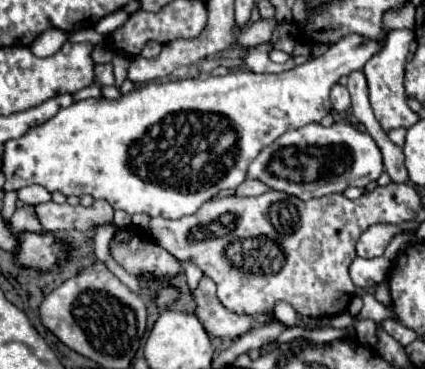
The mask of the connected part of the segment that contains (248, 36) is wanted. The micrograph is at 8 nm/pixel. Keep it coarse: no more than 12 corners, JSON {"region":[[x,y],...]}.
{"region":[[264,19],[244,27],[236,45],[268,43],[276,21]]}

